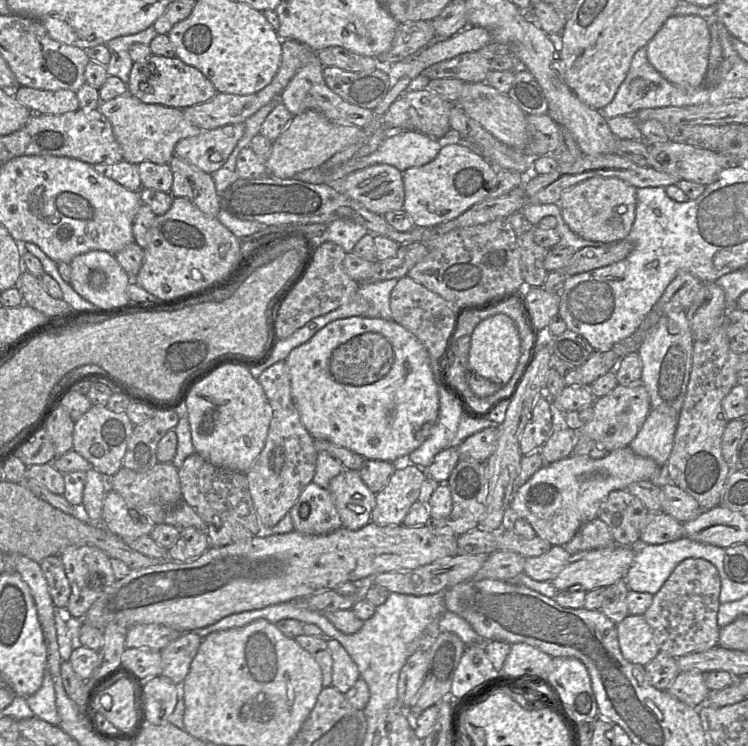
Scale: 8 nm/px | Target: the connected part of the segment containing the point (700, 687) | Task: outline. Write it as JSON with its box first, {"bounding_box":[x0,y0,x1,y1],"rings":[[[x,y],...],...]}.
{"bounding_box":[667,672,711,707],"rings":[[[680,672],[667,691],[693,707],[705,704],[711,693],[705,684],[703,673],[700,672]]]}

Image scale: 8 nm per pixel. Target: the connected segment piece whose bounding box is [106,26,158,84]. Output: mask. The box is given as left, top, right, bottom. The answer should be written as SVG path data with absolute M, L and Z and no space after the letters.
M153 26L133 35L117 37L109 41L106 46L110 52L111 59L106 66L109 76L120 78L125 84L130 80L130 74L134 62L130 56L130 48L134 44L150 45L158 35Z

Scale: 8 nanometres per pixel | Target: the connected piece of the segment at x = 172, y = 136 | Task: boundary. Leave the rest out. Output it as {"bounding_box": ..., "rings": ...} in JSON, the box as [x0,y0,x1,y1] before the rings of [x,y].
{"bounding_box":[97,94,202,165],"rings":[[[130,94],[101,102],[97,109],[111,122],[114,136],[122,149],[123,160],[135,165],[143,162],[169,164],[179,141],[202,132],[186,119],[183,109],[146,104]]]}

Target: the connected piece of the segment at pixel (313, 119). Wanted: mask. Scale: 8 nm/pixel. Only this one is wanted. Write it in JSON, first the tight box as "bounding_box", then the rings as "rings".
{"bounding_box":[266,110,361,179],"rings":[[[306,110],[294,116],[272,143],[271,153],[266,160],[268,175],[283,179],[295,178],[302,171],[319,168],[334,154],[361,139],[361,128],[337,125],[315,110]]]}

